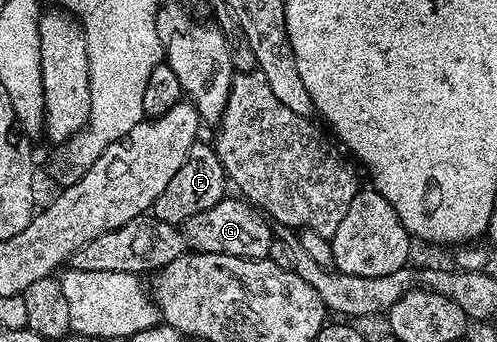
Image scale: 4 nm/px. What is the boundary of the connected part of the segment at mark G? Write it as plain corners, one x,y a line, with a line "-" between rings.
223,199
211,206
211,210
203,210
203,214
187,218
183,225
186,245
199,252
231,254
252,260
266,259
271,250
271,242
275,238
275,232
269,229
270,221
248,200
236,199

